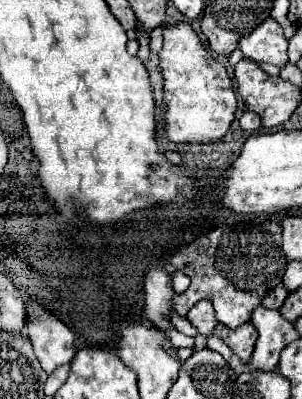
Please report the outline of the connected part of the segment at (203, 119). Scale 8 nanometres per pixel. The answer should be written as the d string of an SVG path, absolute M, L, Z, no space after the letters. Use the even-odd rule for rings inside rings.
M184 21L164 27L164 47L158 57L164 81L166 137L174 143L208 143L222 139L236 113L236 95L224 65L212 57L190 23Z

